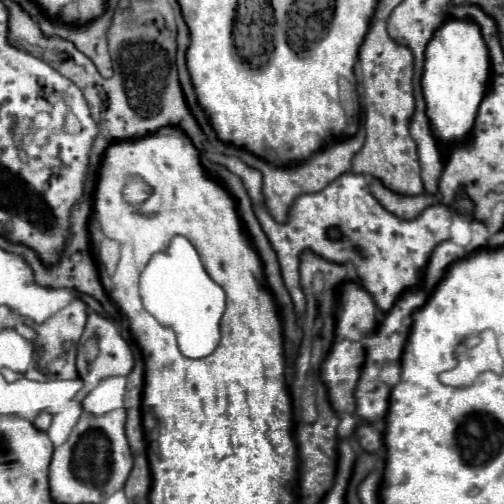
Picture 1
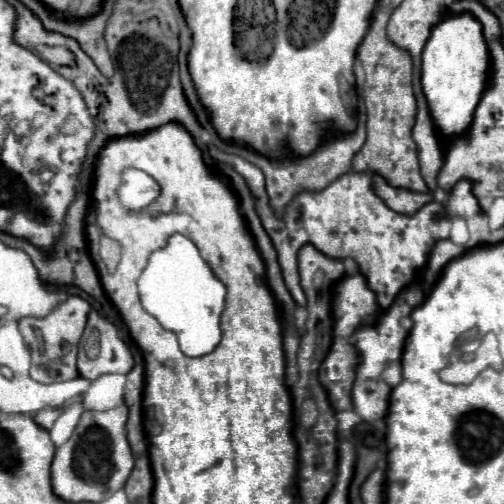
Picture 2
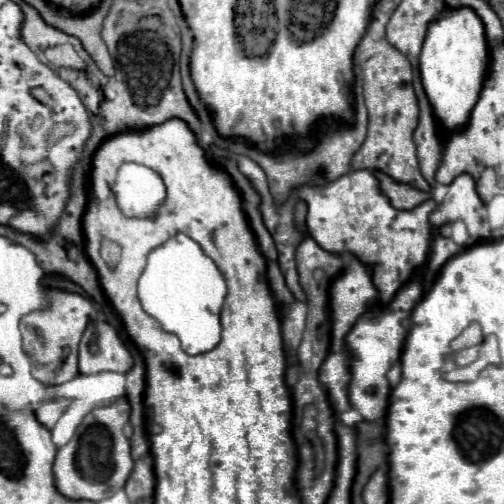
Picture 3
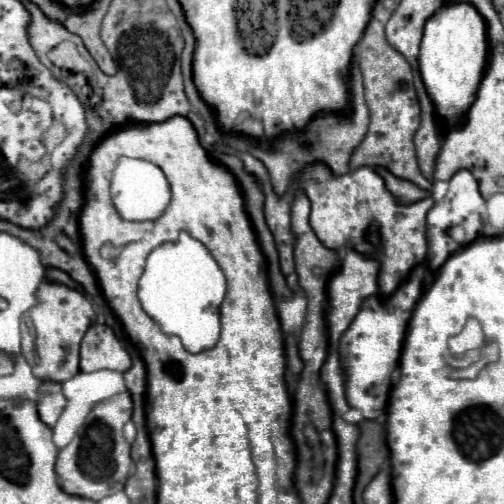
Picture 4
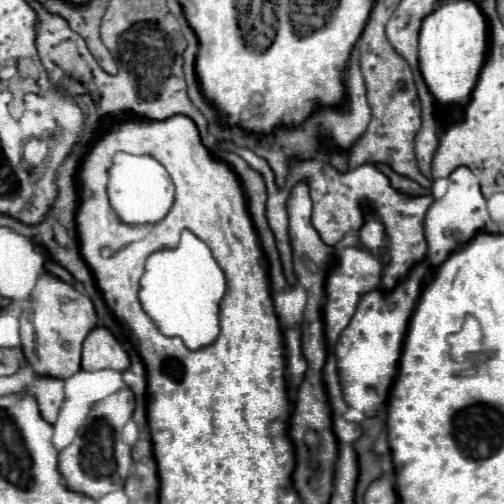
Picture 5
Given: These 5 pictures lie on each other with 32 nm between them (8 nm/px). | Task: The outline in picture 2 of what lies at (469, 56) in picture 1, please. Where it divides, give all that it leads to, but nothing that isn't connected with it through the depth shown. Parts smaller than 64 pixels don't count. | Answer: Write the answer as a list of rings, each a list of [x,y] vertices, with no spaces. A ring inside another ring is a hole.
[[[470,12],[446,14],[436,26],[432,26],[422,52],[424,94],[430,106],[430,114],[444,136],[452,138],[456,132],[464,132],[464,128],[468,128],[468,120],[472,120],[472,108],[476,108],[480,102],[480,92],[484,92],[484,80],[488,80],[488,48],[484,42],[482,24]]]

